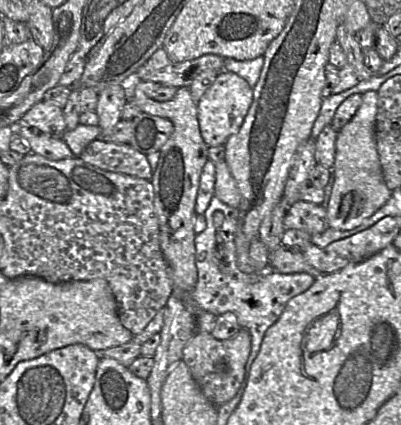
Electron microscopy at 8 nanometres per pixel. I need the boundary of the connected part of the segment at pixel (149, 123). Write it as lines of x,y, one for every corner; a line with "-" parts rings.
144,112
133,118
131,123
128,144
145,155
159,151
174,131
169,119

